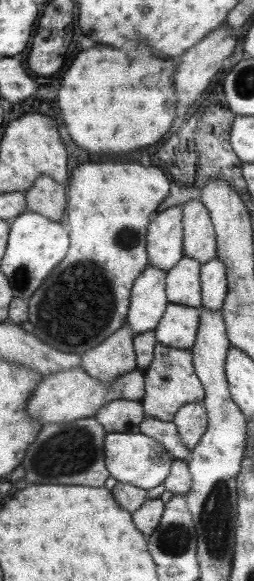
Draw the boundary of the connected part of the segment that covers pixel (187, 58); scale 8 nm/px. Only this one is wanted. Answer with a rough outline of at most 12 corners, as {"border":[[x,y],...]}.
{"border":[[232,27],[180,57],[175,75],[180,105],[194,103],[236,49]]}

